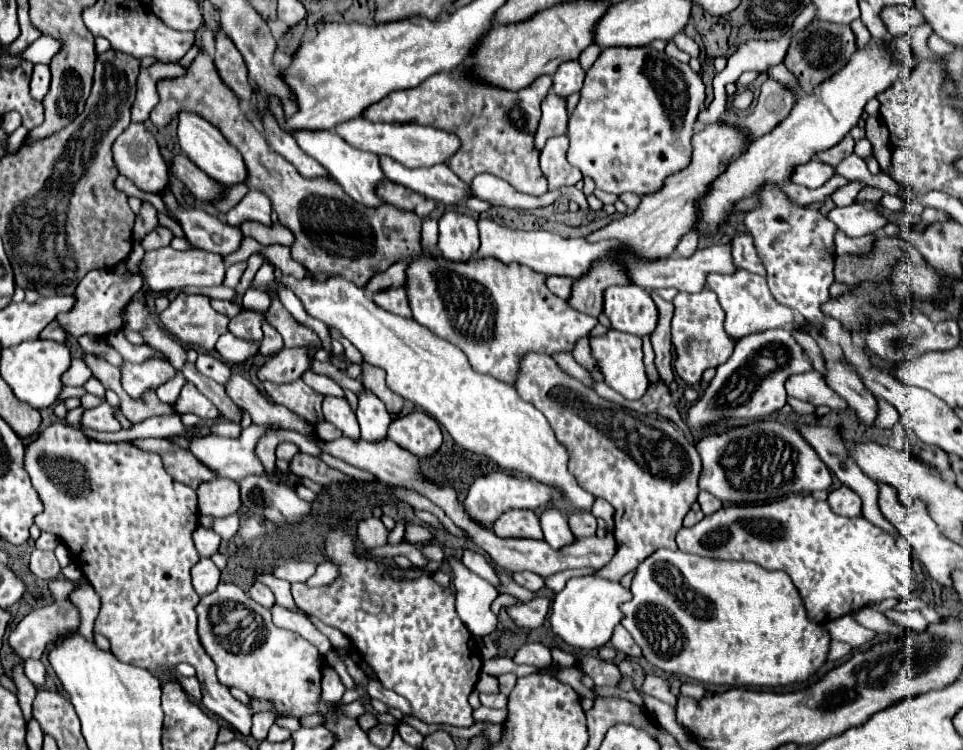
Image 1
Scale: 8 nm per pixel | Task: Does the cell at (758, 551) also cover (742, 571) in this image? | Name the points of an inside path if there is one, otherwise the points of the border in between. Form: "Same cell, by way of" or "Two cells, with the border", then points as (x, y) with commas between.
Two cells, with the border (678, 549), (689, 554), (704, 556), (705, 558), (754, 562), (767, 570), (786, 572), (803, 599), (808, 617)

